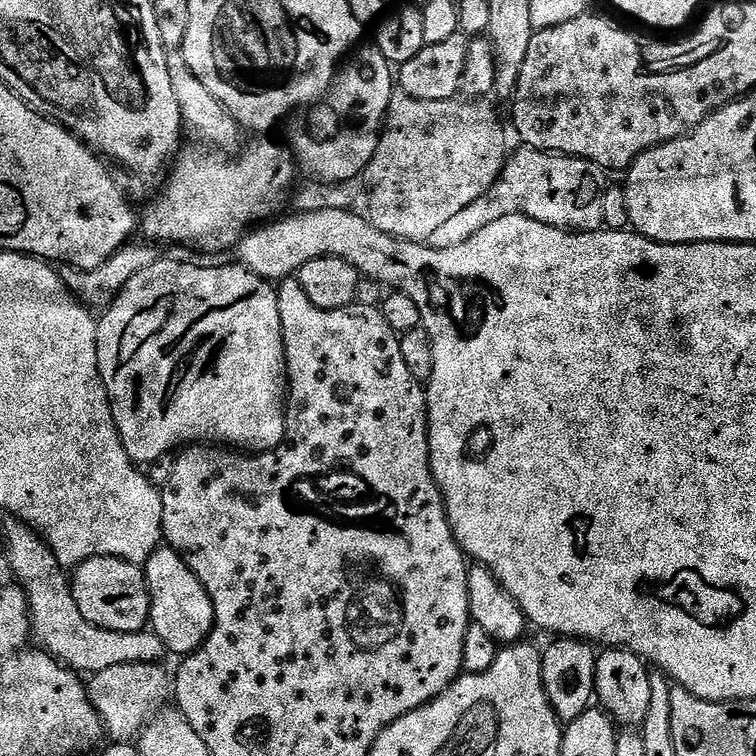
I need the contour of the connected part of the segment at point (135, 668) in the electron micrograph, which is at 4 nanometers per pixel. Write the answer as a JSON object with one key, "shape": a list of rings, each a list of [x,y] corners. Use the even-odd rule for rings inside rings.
{"shape":[[[123,664],[122,666],[110,666],[106,670],[95,673],[87,681],[88,697],[94,706],[94,710],[100,715],[104,723],[104,731],[116,742],[132,742],[143,732],[148,721],[165,707],[164,699],[170,696],[170,676],[163,672],[160,664]]]}

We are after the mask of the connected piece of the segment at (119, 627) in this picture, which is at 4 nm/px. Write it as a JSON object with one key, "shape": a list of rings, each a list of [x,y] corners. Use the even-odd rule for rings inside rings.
{"shape":[[[109,556],[90,558],[71,573],[70,583],[74,602],[78,602],[78,610],[82,610],[86,622],[115,632],[142,632],[149,627],[152,607],[141,565]]]}

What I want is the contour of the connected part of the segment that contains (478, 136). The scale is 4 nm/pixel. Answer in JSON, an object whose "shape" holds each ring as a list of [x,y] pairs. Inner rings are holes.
{"shape":[[[403,94],[393,95],[380,145],[363,175],[372,186],[370,223],[378,231],[397,236],[399,240],[427,242],[430,234],[458,214],[462,206],[478,202],[478,198],[497,187],[496,179],[504,168],[504,140],[500,137],[504,128],[492,109],[492,102],[488,98],[419,100]]]}

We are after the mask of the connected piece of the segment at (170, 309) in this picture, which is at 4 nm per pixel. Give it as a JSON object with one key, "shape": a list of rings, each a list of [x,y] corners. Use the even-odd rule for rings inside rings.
{"shape":[[[157,258],[154,266],[146,266],[142,274],[134,274],[130,282],[114,298],[109,308],[103,309],[96,325],[96,349],[98,370],[106,386],[106,394],[112,403],[116,429],[126,454],[137,466],[151,466],[156,460],[173,450],[195,445],[197,442],[223,442],[239,446],[249,453],[268,452],[284,440],[284,414],[286,411],[286,365],[284,363],[284,327],[278,314],[276,288],[261,276],[255,276],[239,262],[224,264],[221,268],[203,268],[200,264],[183,264],[180,260]]]}

